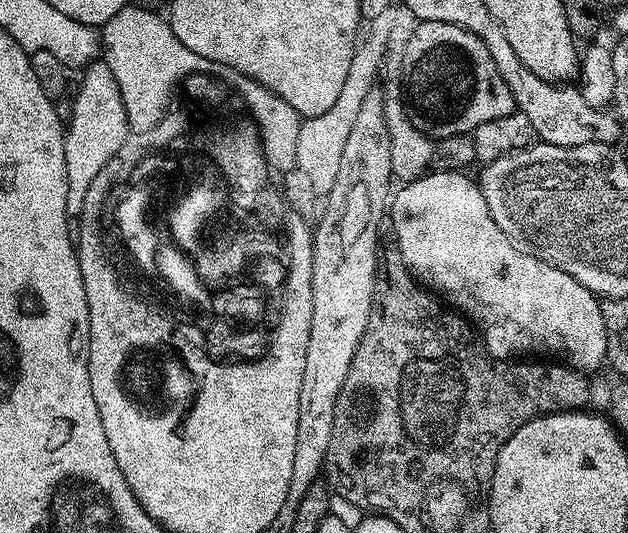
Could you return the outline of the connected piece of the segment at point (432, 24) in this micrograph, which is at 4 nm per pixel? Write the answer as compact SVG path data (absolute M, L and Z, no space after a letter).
M420 21L415 25L417 27L413 29L404 47L402 94L410 121L423 135L436 141L455 135L467 135L476 131L478 125L486 125L486 121L506 117L511 111L517 110L506 81L502 81L494 65L494 57L490 57L490 49L486 49L486 45L482 45L474 33L442 21Z

